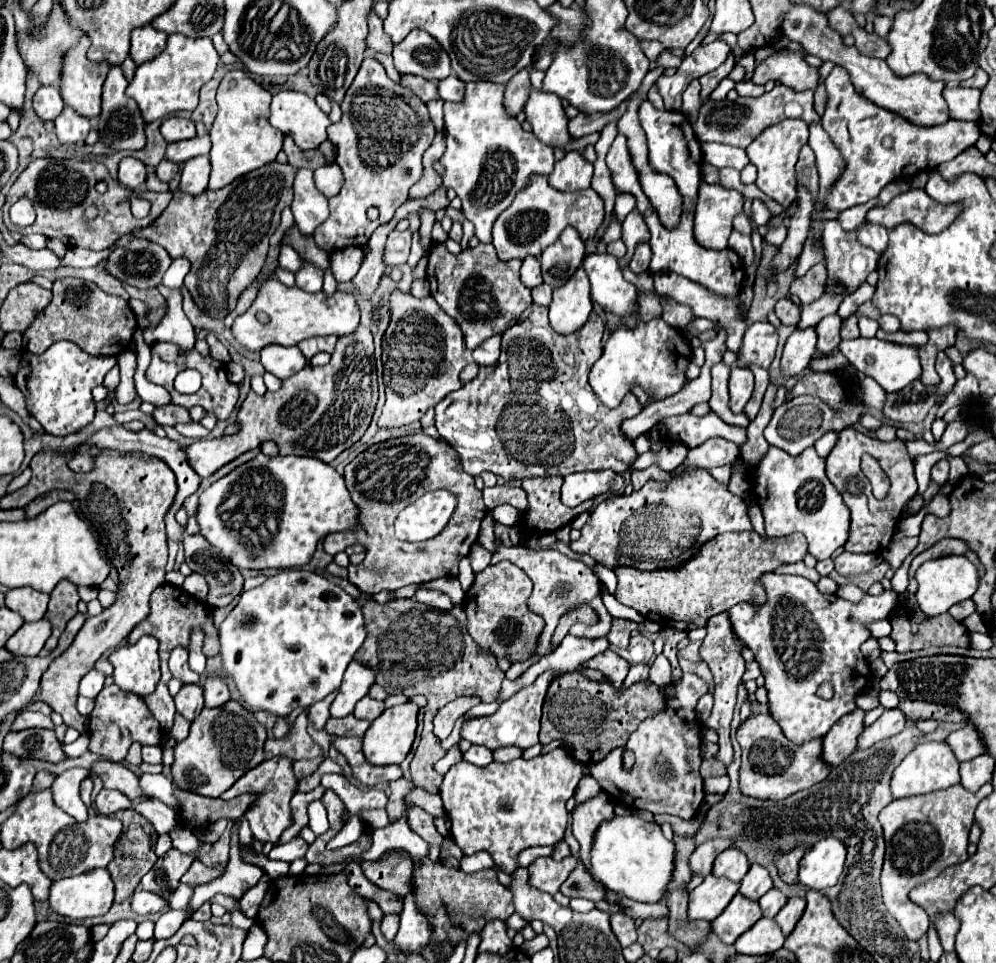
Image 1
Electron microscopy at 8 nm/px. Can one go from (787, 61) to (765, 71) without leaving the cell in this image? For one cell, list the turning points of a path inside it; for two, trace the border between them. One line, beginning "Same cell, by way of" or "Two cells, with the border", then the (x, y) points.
Same cell, by way of (776, 68)

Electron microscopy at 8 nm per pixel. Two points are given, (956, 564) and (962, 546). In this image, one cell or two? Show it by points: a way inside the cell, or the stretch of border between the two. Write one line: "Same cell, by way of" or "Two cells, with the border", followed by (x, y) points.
Two cells, with the border (915, 594), (917, 583), (914, 575), (922, 563), (948, 555), (965, 555)

